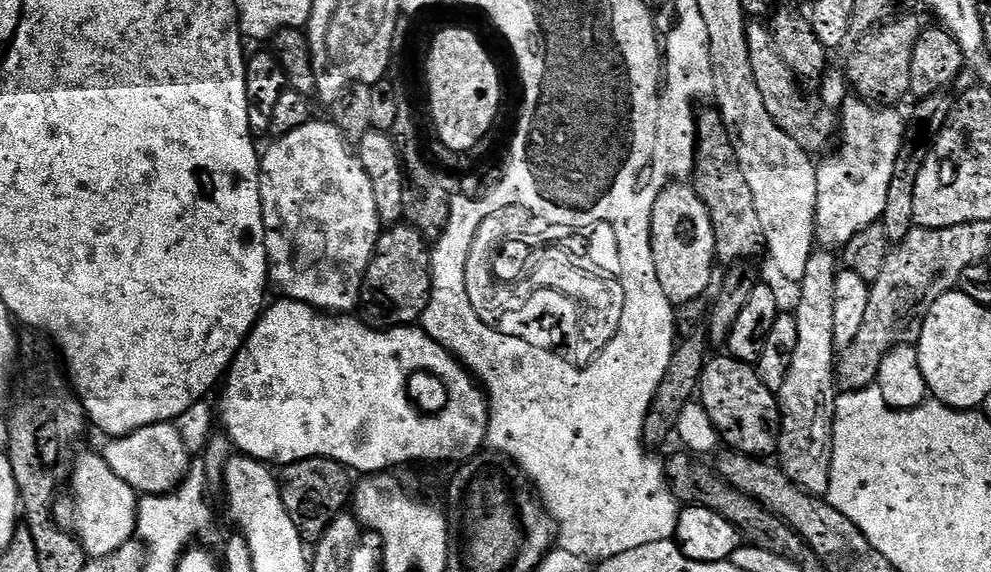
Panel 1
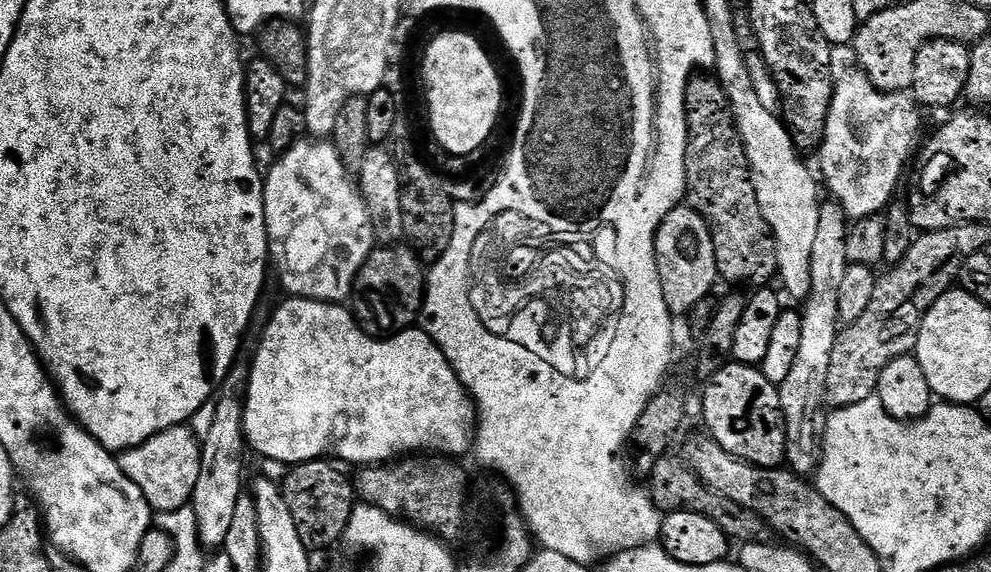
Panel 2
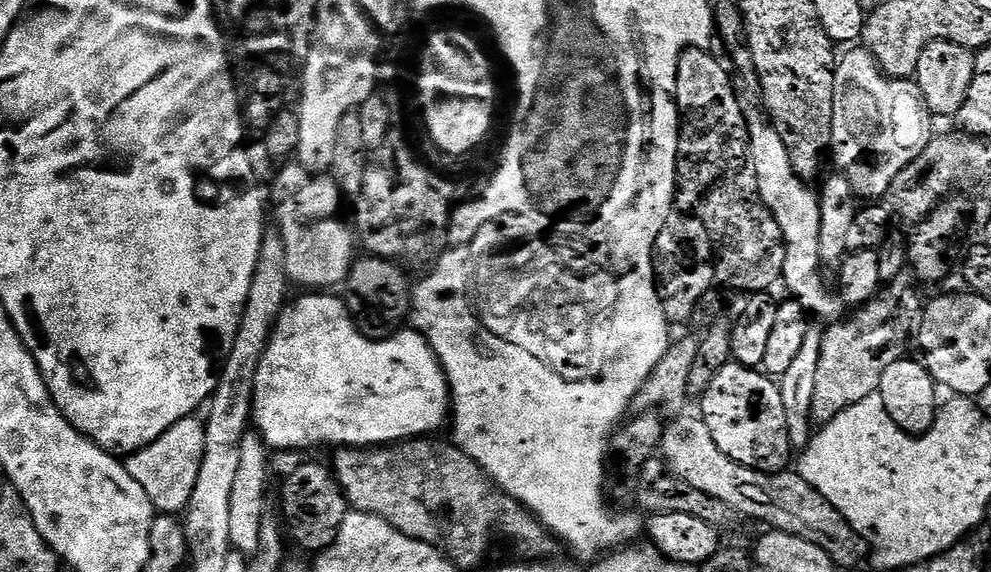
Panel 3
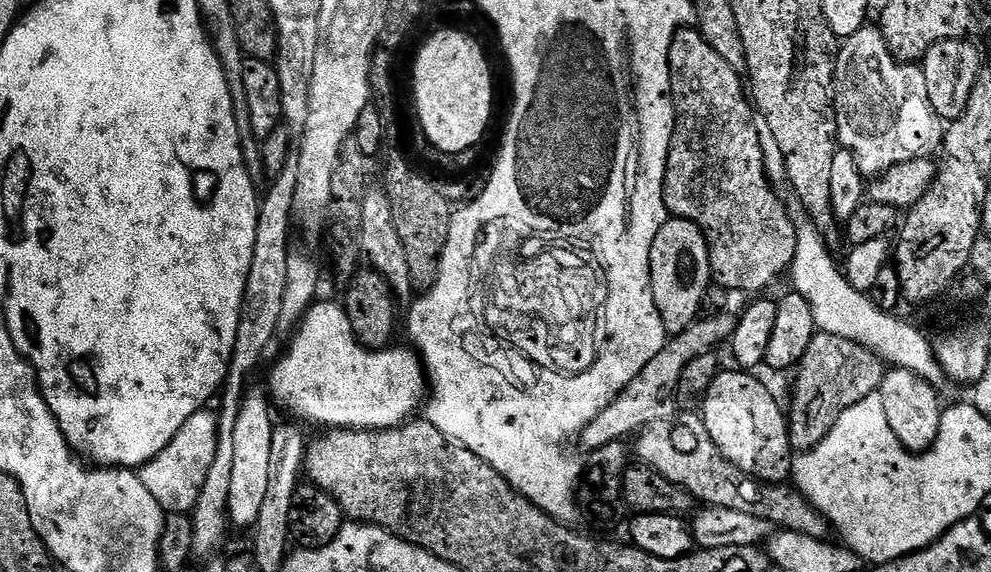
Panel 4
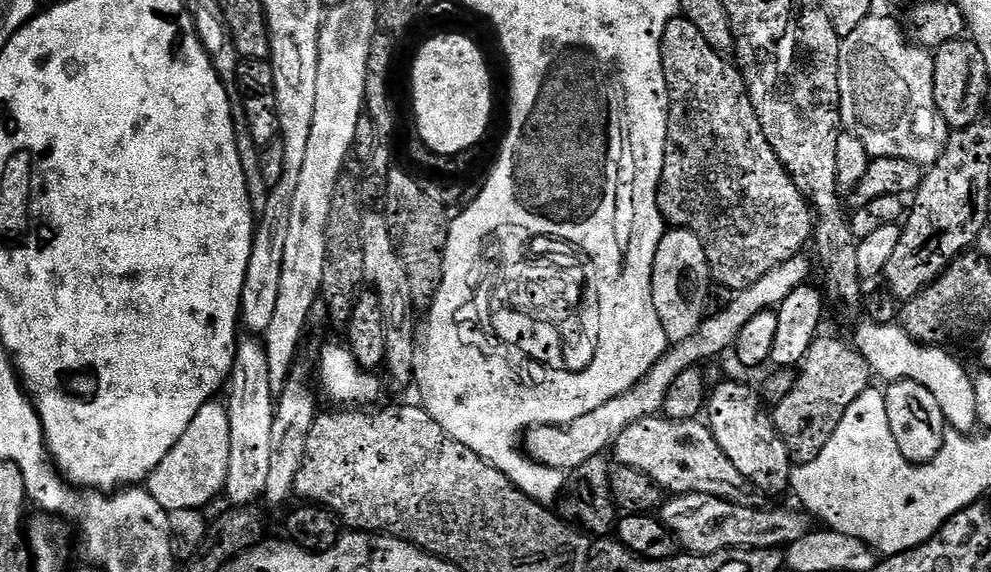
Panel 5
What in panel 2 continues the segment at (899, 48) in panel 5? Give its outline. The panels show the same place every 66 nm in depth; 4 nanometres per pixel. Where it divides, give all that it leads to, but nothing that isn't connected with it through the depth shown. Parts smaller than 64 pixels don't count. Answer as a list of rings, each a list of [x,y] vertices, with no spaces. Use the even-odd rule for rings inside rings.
[[[852,66],[841,76],[839,73],[835,77],[824,141],[818,149],[821,172],[819,175],[822,177],[823,187],[825,189],[828,187],[832,191],[831,199],[842,206],[845,216],[852,220],[860,220],[863,216],[883,213],[892,203],[897,195],[896,183],[900,180],[900,174],[907,166],[912,151],[914,156],[921,143],[919,111],[921,112],[921,109],[911,95],[878,91],[870,82],[868,75],[861,72],[859,67]]]

